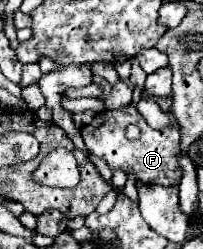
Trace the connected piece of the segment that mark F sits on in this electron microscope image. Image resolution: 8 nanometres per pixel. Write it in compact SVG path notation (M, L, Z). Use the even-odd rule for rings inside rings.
M127 105L125 109L103 111L95 115L93 123L81 128L83 141L91 155L101 157L107 161L109 169L121 169L125 173L135 175L137 181L143 181L145 185L173 185L181 179L181 169L177 165L177 151L181 143L181 131L177 127L165 127L165 129L151 129L141 113ZM129 123L139 125L141 139L129 141L125 137L125 127Z

